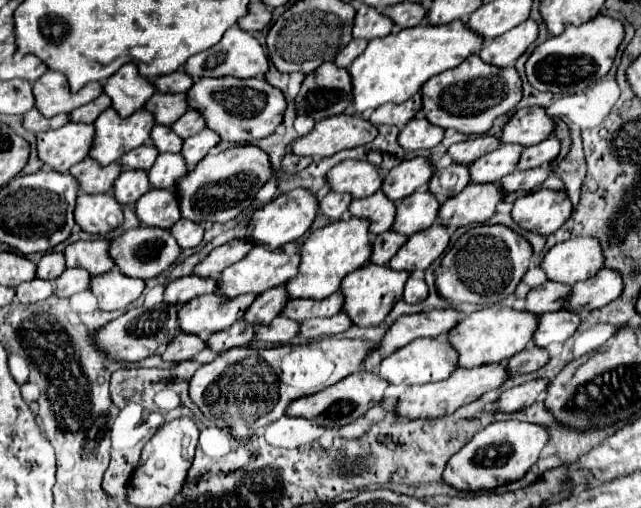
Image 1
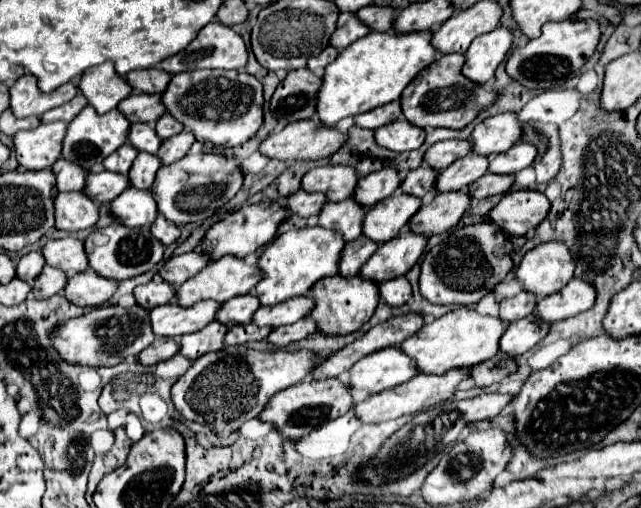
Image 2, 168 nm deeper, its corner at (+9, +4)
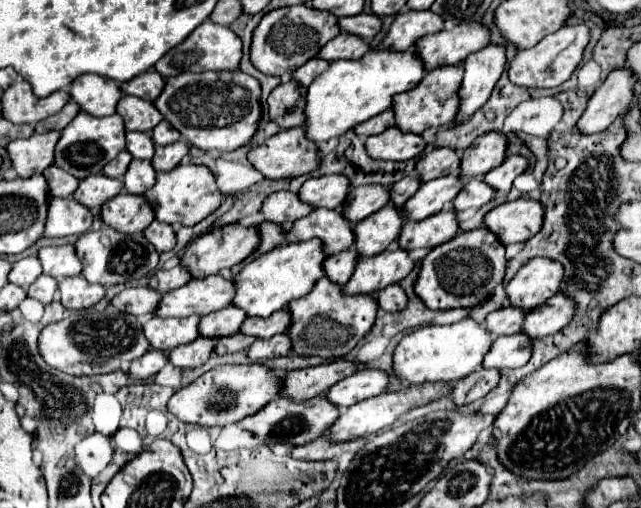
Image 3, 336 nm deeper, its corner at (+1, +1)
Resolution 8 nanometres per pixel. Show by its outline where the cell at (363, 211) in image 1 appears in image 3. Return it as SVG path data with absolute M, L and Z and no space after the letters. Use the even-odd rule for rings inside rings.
M315 208L311 214L295 220L285 230L285 236L295 236L297 240L319 238L323 242L323 252L327 256L347 250L355 242L351 224L343 218L341 210L327 208Z

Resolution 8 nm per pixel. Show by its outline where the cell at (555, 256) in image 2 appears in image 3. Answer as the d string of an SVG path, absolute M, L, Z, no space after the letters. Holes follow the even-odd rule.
M533 258L505 284L507 302L519 310L533 310L559 290L561 280L563 266L559 266L559 262Z

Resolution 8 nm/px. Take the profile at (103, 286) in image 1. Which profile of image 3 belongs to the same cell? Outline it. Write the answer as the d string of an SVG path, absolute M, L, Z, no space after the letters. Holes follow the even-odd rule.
M73 276L59 284L59 296L65 308L83 310L97 304L105 296L105 288L99 284L89 284L83 276Z

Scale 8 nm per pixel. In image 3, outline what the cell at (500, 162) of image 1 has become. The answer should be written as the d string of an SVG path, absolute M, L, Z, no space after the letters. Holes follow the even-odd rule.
M459 176L435 178L435 180L421 184L419 190L415 192L415 196L411 196L397 210L405 218L419 222L419 220L429 218L429 216L437 214L439 210L447 208L453 202L453 198L459 194L459 190L461 190L461 178Z

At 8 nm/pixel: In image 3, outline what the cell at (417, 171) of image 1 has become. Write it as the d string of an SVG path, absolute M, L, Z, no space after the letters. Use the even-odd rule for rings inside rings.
M379 184L359 186L349 196L345 210L343 210L343 218L351 224L357 224L387 204L389 204L389 190L387 188L383 188Z

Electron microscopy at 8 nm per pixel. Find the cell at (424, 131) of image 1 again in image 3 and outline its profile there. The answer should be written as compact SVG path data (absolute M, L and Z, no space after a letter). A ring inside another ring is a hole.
M389 128L381 134L365 138L365 150L375 160L409 160L425 150L427 142L419 134L403 134L399 128Z

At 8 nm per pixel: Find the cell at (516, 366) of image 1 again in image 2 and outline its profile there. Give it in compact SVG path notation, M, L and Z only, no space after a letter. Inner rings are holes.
M499 353L495 359L487 359L471 369L471 379L475 381L477 387L487 387L491 383L503 381L503 377L511 375L517 371L517 363L513 357Z

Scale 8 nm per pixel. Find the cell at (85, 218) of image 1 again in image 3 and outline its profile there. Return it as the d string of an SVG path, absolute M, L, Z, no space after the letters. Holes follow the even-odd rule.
M51 198L47 210L45 238L61 238L61 236L81 236L91 228L93 216L85 206L79 206L73 198Z

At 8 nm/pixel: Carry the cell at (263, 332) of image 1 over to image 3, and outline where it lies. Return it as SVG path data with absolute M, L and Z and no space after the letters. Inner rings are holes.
M231 334L215 340L215 354L233 354L239 350L247 350L255 338L247 338L245 334Z

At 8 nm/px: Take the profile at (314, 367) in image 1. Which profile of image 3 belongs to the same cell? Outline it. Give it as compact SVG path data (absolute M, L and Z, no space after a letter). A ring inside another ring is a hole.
M239 364L239 366L217 366L215 370L205 372L193 384L177 390L169 402L167 410L187 424L197 426L225 426L239 422L245 416L255 414L267 402L277 396L279 376L273 376L263 364Z

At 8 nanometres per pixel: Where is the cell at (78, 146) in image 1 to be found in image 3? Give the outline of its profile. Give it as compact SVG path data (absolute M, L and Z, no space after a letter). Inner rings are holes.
M45 132L9 142L7 152L11 158L11 168L17 172L19 178L41 174L47 166L53 164L53 150L57 140L59 132Z

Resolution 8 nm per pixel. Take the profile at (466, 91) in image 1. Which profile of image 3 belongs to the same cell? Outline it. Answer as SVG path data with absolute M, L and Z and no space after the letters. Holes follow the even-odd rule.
M443 66L439 70L431 70L423 76L423 80L415 86L415 90L403 92L403 94L395 94L393 98L393 112L395 112L395 120L397 126L403 132L413 132L413 134L421 134L427 128L443 128L449 126L457 114L459 108L459 82L463 78L463 68L461 66Z

